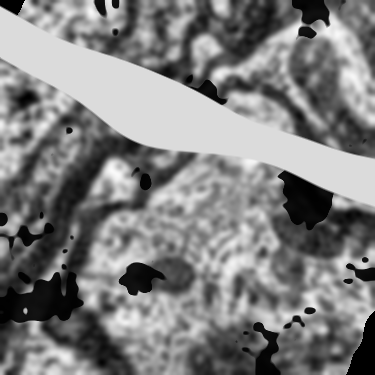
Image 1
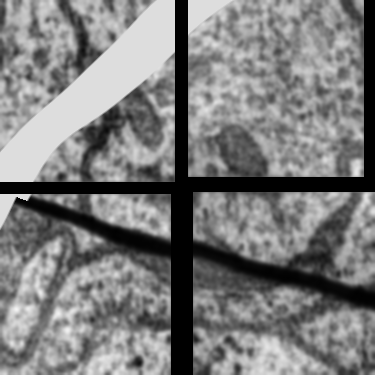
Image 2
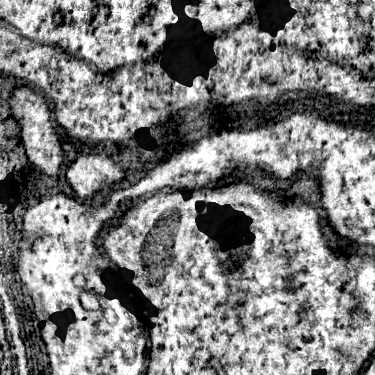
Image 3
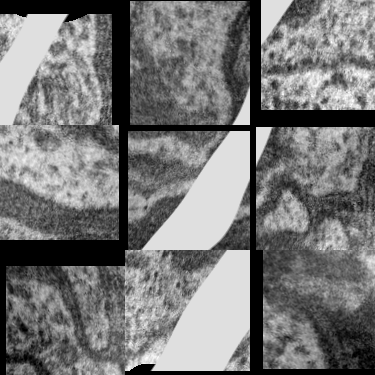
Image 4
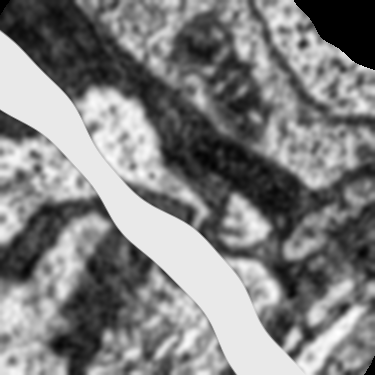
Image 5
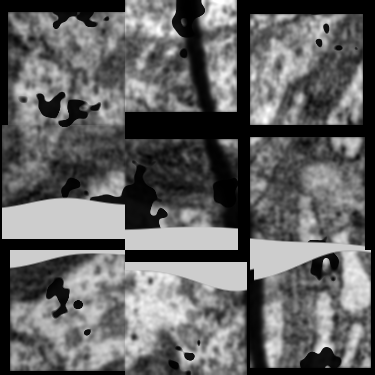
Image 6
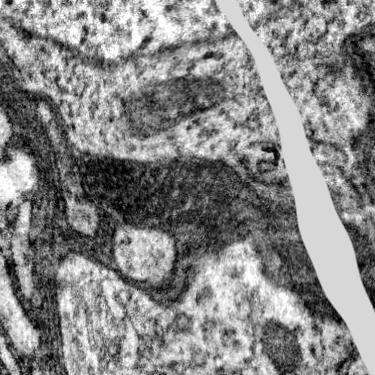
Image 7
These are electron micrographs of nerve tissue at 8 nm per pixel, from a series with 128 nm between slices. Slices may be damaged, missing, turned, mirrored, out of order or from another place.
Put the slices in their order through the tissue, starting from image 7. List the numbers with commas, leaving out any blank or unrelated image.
7, 6, 5, 4, 3, 2, 1

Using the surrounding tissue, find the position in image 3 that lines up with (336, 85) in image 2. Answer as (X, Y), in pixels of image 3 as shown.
(347, 293)

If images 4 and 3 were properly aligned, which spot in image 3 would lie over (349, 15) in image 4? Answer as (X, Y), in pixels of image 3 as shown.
(151, 109)

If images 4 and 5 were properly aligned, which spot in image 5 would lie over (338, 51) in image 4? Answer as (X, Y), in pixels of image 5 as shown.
(292, 95)

